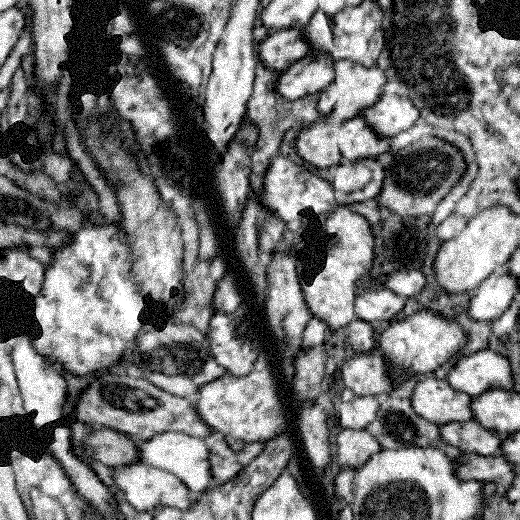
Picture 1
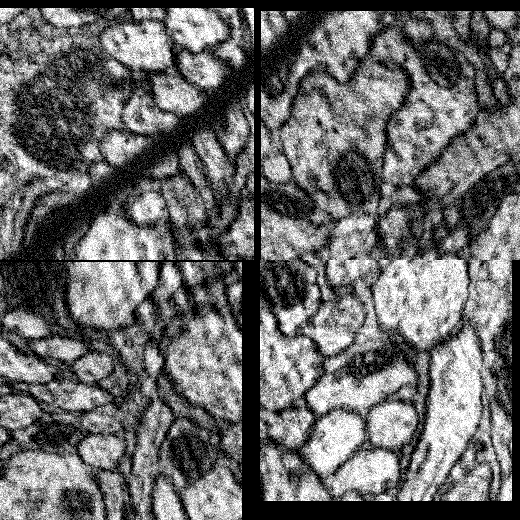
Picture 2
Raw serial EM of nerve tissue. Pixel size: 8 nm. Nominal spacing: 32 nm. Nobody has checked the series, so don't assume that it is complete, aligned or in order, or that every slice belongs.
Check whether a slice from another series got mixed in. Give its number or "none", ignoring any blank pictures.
none

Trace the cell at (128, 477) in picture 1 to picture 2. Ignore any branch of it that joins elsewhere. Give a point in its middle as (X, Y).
(370, 472)

